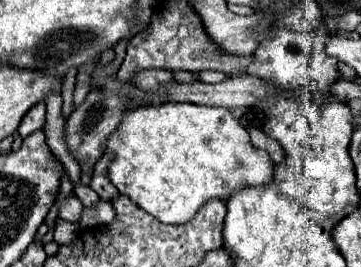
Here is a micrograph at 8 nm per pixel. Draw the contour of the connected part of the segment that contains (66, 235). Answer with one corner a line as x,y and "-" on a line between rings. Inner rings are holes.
63,219
55,221
55,241
59,245
71,243
77,237
77,233
79,233
77,223
69,223
69,221
63,221

